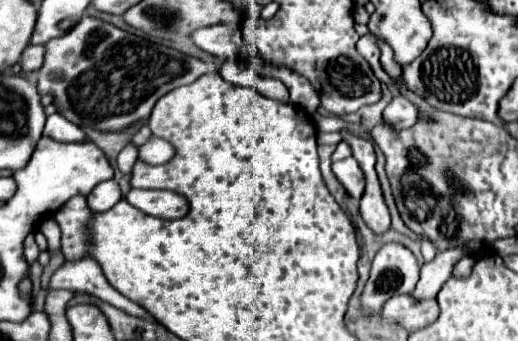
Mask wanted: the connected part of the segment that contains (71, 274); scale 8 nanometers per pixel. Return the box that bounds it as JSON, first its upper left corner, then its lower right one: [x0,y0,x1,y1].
[49,255,153,321]

